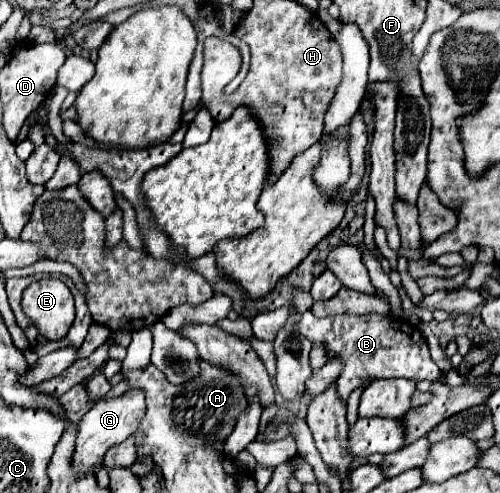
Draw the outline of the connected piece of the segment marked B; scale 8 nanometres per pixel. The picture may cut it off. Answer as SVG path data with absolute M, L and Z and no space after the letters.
M307 309L305 313L299 313L297 331L305 335L311 343L325 345L329 357L339 353L345 359L345 367L337 381L337 395L341 395L341 401L345 403L355 389L363 389L367 383L375 379L405 377L411 381L421 381L421 379L435 381L441 377L441 369L431 359L427 339L419 331L419 327L411 323L403 323L399 319L391 319L391 317L387 319L387 315L365 315L365 317L337 315L337 317L317 319Z

